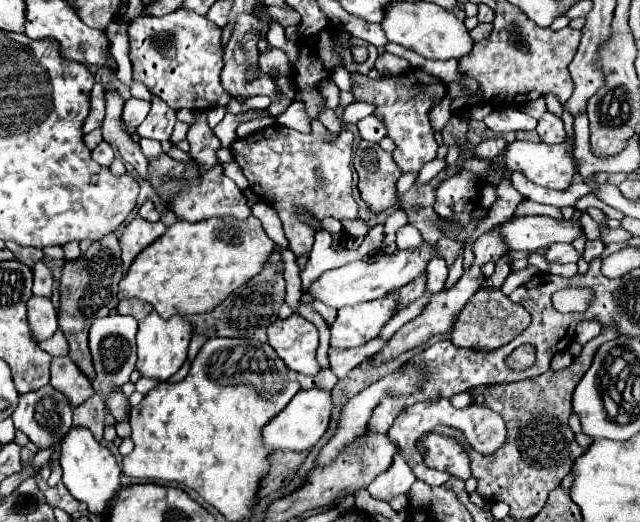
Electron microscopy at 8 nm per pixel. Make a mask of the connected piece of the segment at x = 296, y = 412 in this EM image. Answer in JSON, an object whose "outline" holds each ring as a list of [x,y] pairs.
{"outline":[[[300,390],[290,402],[288,406],[280,412],[280,416],[274,416],[264,428],[262,428],[262,444],[266,444],[266,448],[270,448],[272,452],[276,450],[292,450],[292,452],[304,452],[308,448],[312,448],[322,434],[328,428],[330,422],[330,412],[332,412],[332,400],[330,400],[330,392],[326,390]]]}

